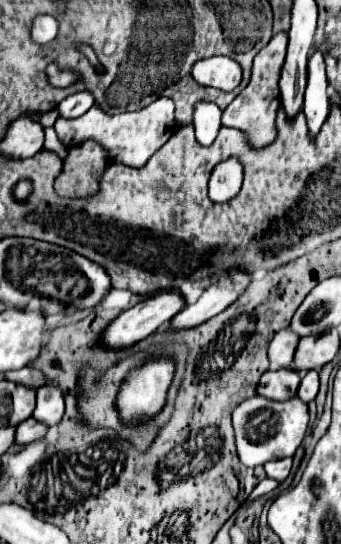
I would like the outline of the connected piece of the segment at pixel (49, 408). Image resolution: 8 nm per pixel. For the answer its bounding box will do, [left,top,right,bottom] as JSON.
[33,384,65,426]

